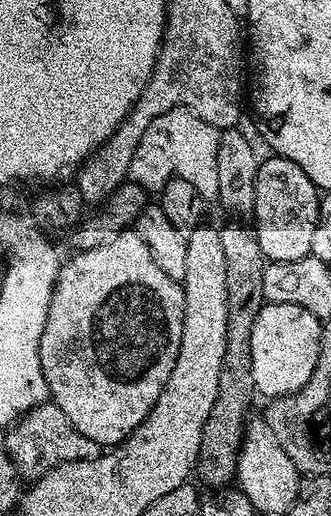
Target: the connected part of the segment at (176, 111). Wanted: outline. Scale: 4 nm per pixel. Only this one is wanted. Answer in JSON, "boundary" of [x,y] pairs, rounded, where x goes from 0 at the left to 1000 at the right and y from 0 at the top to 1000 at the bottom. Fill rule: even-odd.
{"boundary":[[[526,209],[486,229],[462,229],[450,236],[450,252],[426,275],[414,275],[414,298],[402,298],[393,355],[423,357],[447,374],[477,374],[532,345],[571,353],[607,376],[619,391],[662,386],[656,368],[656,283],[665,250],[631,244],[607,229],[595,229],[565,209]]]}

